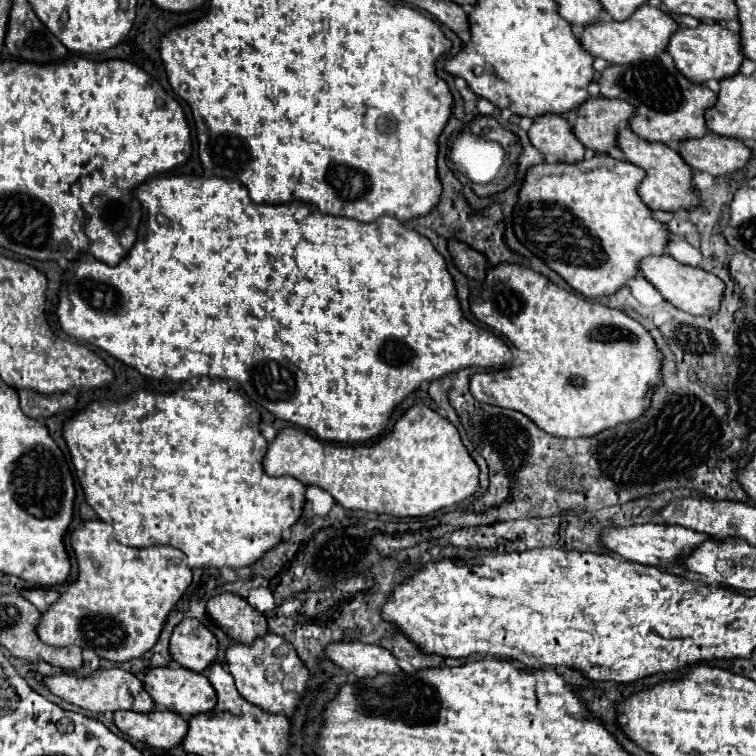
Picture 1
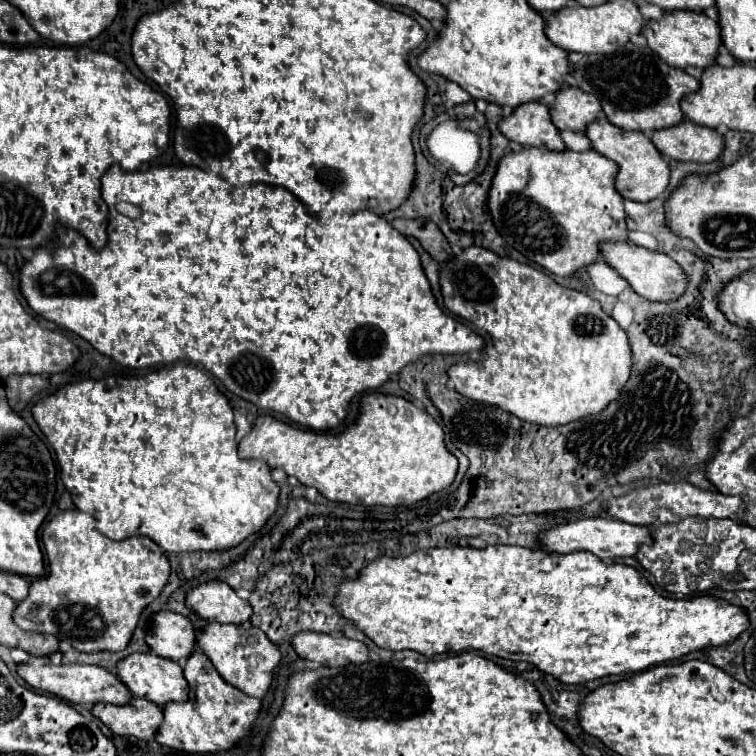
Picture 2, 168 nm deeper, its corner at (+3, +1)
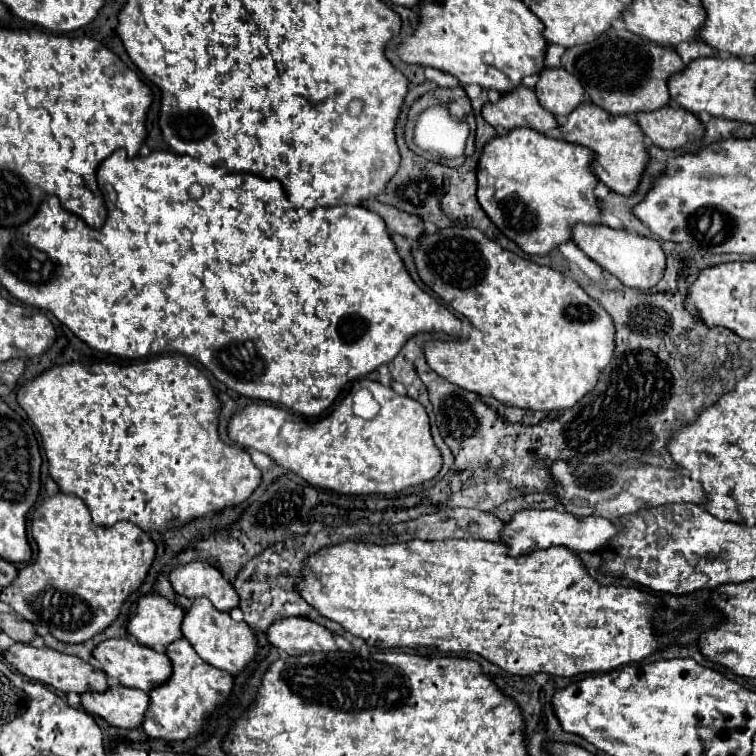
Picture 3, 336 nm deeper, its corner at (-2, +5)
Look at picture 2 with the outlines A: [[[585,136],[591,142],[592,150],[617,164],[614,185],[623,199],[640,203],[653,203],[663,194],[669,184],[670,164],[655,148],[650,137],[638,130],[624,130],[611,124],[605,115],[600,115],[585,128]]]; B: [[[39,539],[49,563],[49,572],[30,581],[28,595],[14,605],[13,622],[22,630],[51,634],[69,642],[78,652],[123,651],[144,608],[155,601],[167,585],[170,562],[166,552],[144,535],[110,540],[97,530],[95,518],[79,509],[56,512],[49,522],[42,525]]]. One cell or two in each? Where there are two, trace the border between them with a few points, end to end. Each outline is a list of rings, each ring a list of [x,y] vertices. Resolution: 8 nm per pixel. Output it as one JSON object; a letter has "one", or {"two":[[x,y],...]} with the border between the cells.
{"A":"one","B":"one"}

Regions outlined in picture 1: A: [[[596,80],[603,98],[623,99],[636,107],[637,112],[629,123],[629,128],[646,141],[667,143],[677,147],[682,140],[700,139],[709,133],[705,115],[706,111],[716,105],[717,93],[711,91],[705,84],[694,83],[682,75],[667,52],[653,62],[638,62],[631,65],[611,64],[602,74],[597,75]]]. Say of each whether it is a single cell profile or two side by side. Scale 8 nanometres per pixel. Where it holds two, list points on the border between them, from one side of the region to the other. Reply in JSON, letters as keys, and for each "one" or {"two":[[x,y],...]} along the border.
{"A":"one"}

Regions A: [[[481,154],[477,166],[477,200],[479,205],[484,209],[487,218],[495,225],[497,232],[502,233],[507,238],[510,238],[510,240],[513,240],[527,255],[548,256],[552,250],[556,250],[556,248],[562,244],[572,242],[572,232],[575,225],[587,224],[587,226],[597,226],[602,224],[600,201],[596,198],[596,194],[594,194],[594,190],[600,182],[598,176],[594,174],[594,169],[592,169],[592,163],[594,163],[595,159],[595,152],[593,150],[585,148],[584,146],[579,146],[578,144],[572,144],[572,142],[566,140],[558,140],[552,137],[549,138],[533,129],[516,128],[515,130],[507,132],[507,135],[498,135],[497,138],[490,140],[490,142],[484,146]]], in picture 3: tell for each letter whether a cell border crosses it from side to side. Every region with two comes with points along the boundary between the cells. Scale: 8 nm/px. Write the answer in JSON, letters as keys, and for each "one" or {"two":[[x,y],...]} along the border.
{"A":"one"}

